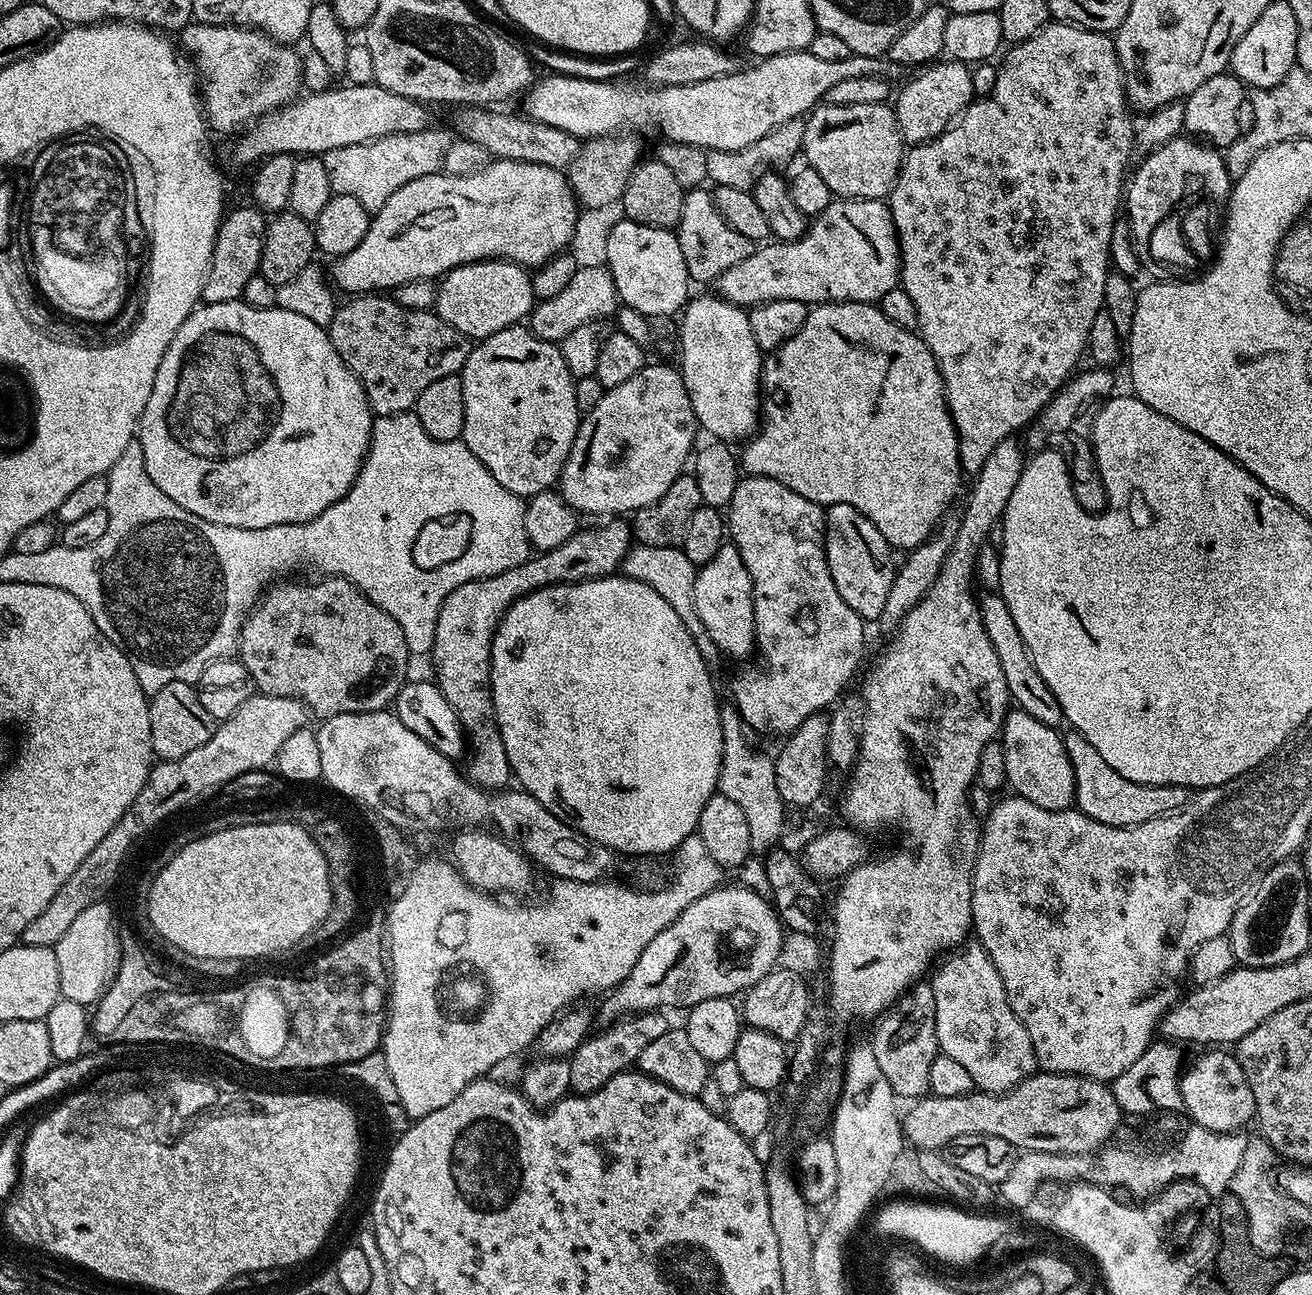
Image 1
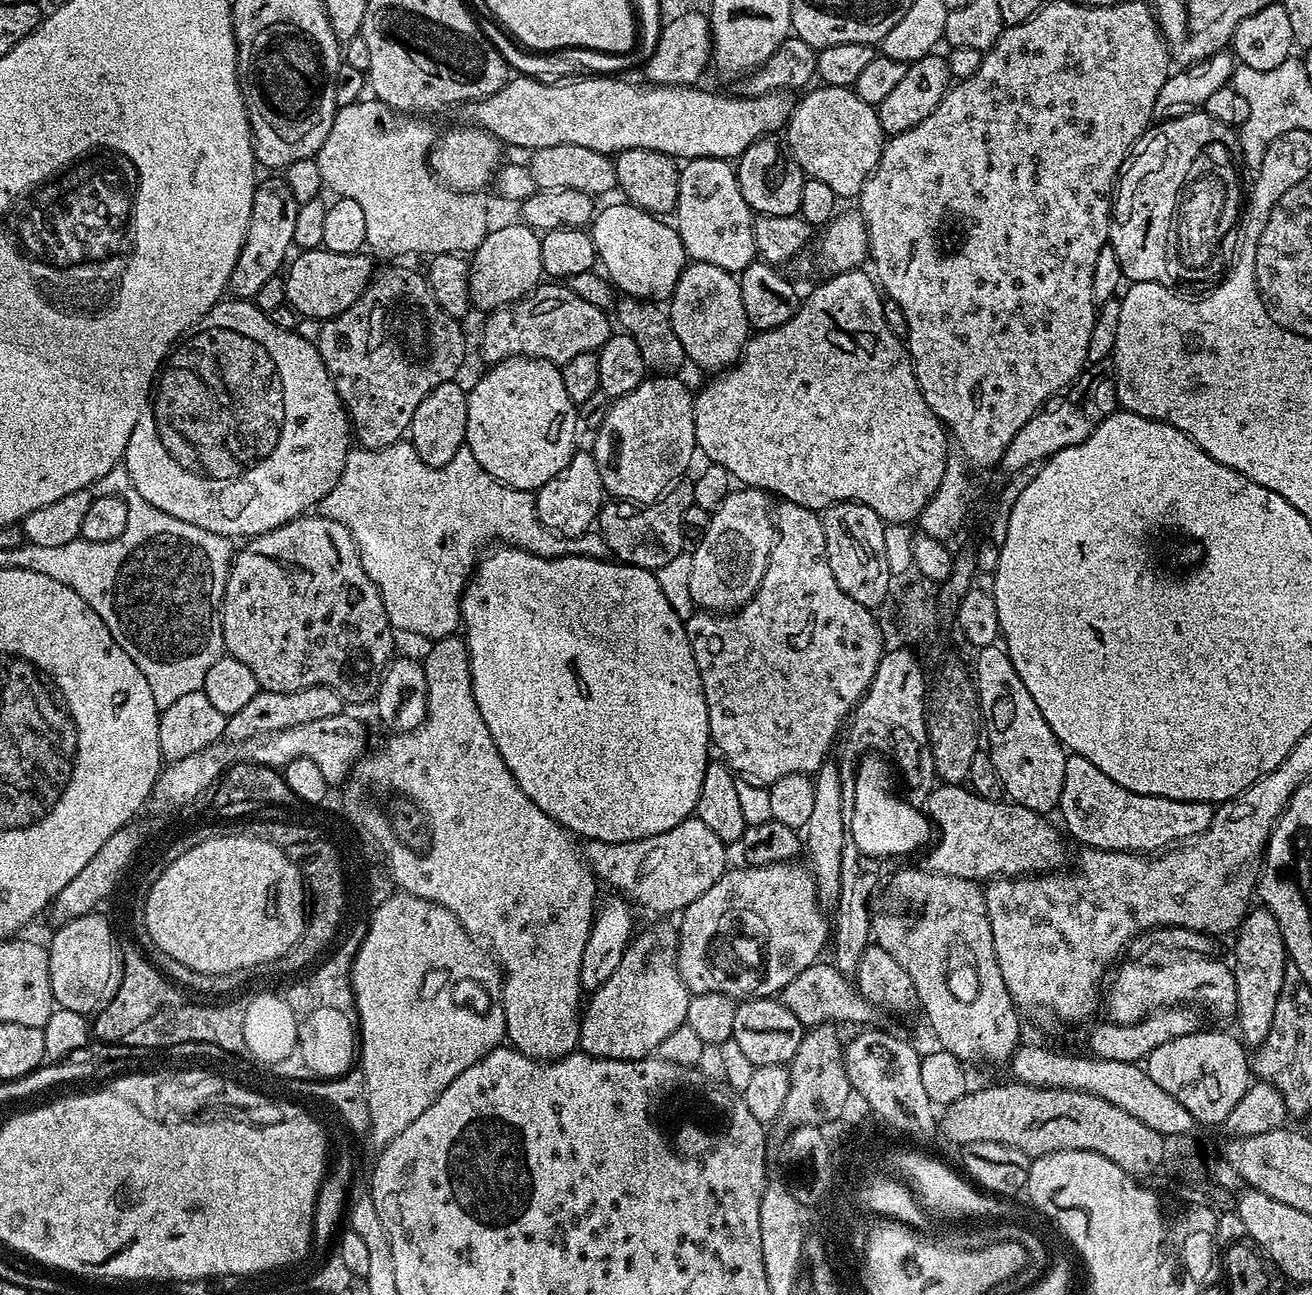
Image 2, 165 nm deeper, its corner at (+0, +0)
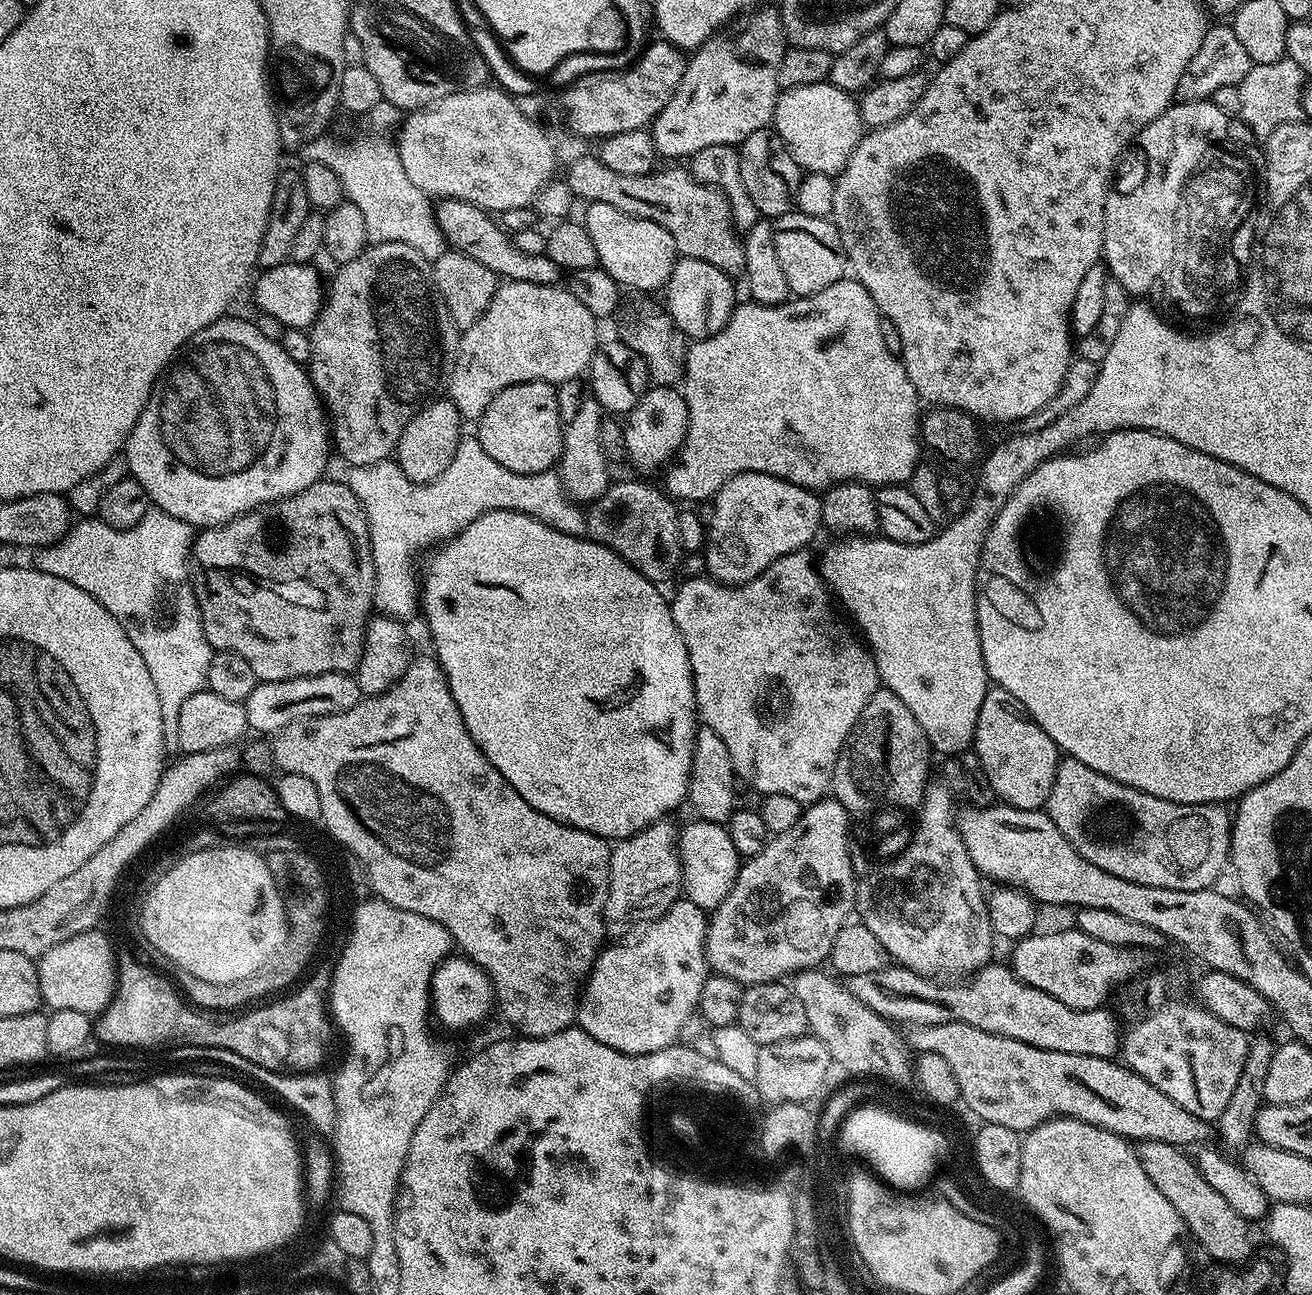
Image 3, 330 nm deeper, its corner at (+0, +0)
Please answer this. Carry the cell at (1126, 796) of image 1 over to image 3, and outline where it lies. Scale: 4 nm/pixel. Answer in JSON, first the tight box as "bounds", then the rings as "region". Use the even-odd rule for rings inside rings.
{"bounds":[1046,756,1232,892],"region":[[[1064,756],[1061,759],[1046,805],[1046,811],[1054,822],[1054,826],[1058,826],[1058,830],[1062,830],[1062,834],[1075,846],[1078,854],[1082,854],[1082,858],[1094,862],[1094,866],[1098,866],[1098,870],[1106,870],[1106,874],[1114,874],[1114,878],[1126,878],[1126,882],[1138,882],[1142,886],[1162,886],[1166,890],[1194,890],[1195,892],[1213,887],[1217,883],[1215,880],[1223,874],[1224,868],[1226,872],[1229,867],[1232,826],[1229,809],[1228,812],[1226,809],[1224,804],[1179,804],[1163,800],[1154,794],[1146,794],[1142,790],[1126,786],[1114,778],[1106,778],[1106,774],[1098,774],[1098,770],[1090,770],[1090,766],[1078,762],[1073,756]]]}

